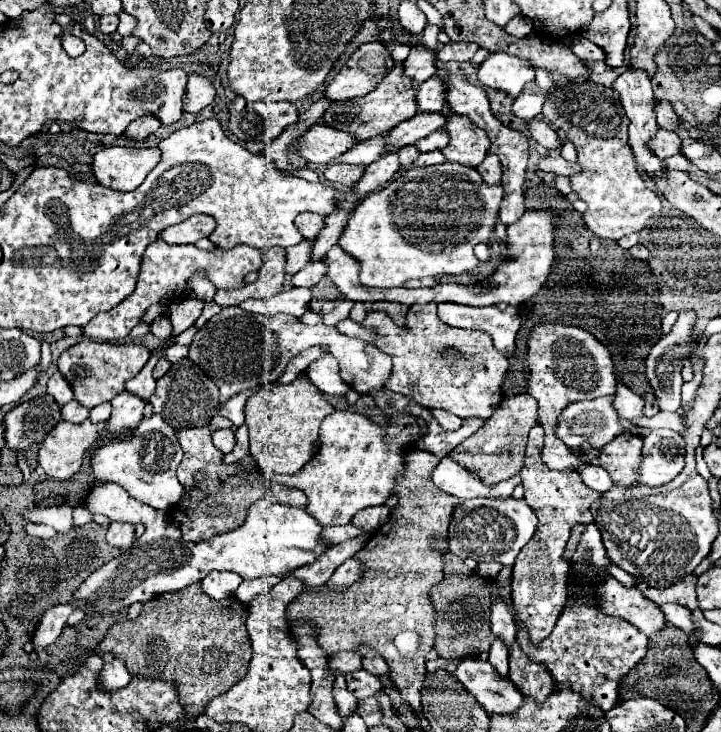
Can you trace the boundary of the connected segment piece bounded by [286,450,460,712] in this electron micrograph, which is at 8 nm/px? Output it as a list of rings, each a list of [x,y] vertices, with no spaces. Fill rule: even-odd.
[[[408,452],[406,474],[400,482],[396,482],[394,490],[394,494],[404,498],[404,502],[398,502],[396,510],[390,512],[388,522],[380,526],[376,536],[372,536],[360,550],[360,558],[364,558],[364,566],[368,566],[368,570],[364,578],[348,590],[348,594],[340,594],[336,602],[328,602],[324,586],[316,592],[304,590],[294,602],[288,604],[286,610],[288,620],[312,618],[312,622],[316,622],[316,630],[320,630],[320,644],[328,654],[354,650],[358,646],[372,648],[386,660],[394,686],[416,712],[420,712],[420,690],[426,680],[426,654],[432,650],[436,640],[436,610],[430,600],[430,588],[444,580],[444,550],[434,548],[432,544],[446,540],[450,514],[460,502],[456,496],[434,486],[432,472],[438,462],[438,456],[432,452]],[[402,630],[414,630],[422,636],[418,656],[406,658],[394,648],[392,638]]]

